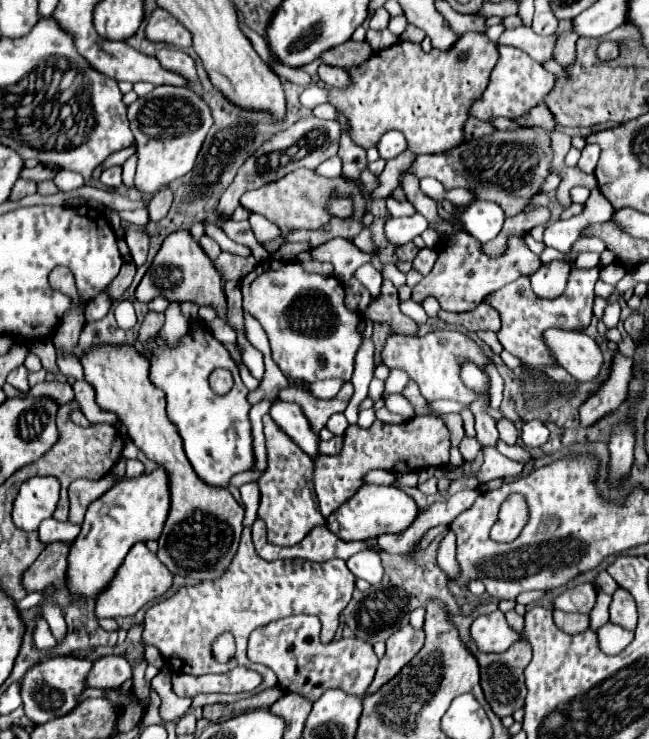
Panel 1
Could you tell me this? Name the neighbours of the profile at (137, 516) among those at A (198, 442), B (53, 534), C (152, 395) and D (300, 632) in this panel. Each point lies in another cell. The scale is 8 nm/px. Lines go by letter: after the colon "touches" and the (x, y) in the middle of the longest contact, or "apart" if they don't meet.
A: apart
B: touches (78, 534)
C: touches (170, 499)
D: apart

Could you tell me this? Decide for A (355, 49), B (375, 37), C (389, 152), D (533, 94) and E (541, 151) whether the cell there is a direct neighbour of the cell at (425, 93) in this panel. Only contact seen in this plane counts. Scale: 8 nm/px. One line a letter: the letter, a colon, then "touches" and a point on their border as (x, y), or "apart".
A: touches (361, 63)
B: touches (387, 47)
C: touches (397, 130)
D: touches (487, 81)
E: touches (443, 151)

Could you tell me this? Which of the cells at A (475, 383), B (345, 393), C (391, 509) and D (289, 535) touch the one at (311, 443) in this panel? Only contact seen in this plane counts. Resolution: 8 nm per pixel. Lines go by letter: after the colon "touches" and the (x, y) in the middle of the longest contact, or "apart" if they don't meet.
A: apart
B: touches (310, 425)
C: apart
D: touches (289, 436)

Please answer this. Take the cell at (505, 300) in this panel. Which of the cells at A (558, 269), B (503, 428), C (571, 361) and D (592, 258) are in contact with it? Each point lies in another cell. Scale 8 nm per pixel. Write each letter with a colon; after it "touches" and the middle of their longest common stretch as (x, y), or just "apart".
A: touches (556, 296)
B: apart
C: touches (547, 344)
D: touches (584, 268)

